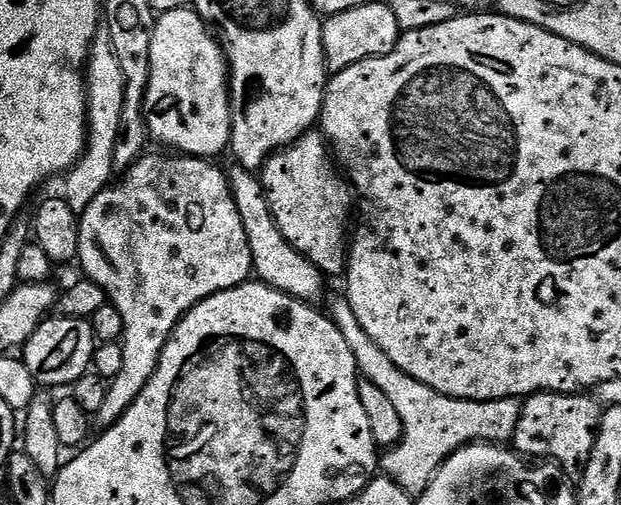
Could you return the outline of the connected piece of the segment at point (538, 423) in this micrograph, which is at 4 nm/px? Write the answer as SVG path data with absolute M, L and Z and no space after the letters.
M534 393L520 402L521 413L517 417L517 426L511 445L522 458L544 459L558 465L570 479L579 479L585 473L591 459L591 451L597 442L597 429L601 426L602 406L592 396L580 393Z

